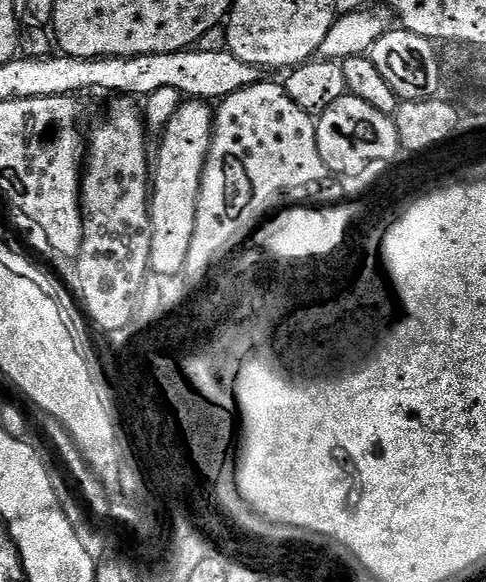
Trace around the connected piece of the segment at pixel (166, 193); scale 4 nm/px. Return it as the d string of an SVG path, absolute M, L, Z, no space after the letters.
M197 99L183 100L170 122L161 130L162 142L156 145L156 160L152 165L152 192L150 194L150 222L152 223L152 255L150 268L162 279L181 274L188 259L188 247L196 227L196 207L200 195L200 179L214 134L215 110L207 102Z

